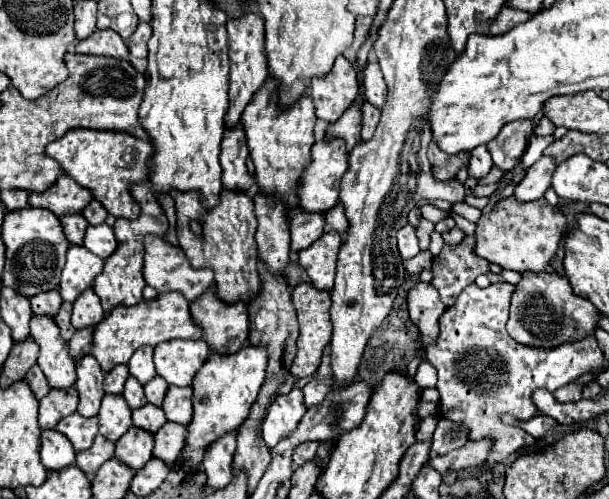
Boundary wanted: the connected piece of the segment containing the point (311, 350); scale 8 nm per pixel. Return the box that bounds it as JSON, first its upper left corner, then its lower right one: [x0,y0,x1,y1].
[291,284,331,378]

